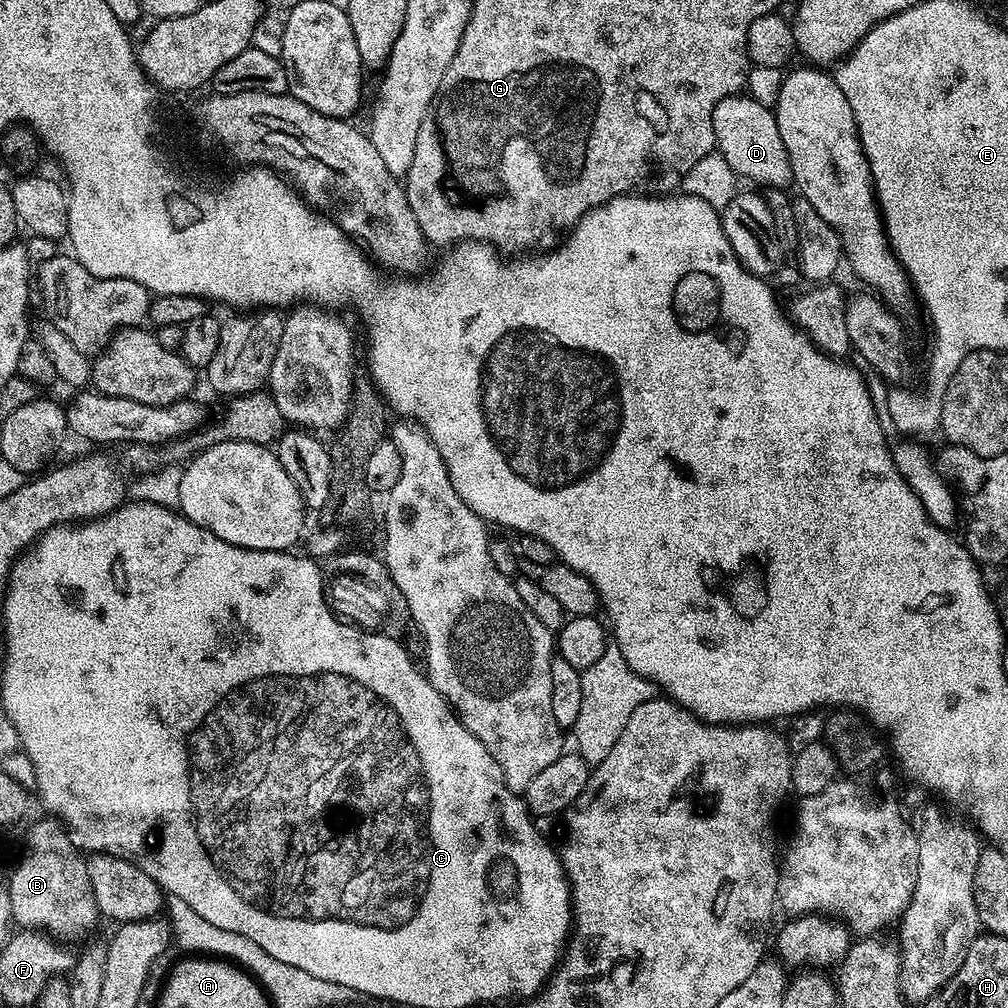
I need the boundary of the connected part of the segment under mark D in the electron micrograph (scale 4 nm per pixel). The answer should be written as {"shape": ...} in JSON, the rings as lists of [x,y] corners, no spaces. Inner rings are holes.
{"shape":[[[749,94],[727,96],[714,106],[712,121],[716,139],[715,151],[720,152],[722,158],[726,158],[726,162],[730,162],[730,170],[734,170],[741,181],[753,180],[754,183],[760,184],[756,186],[783,189],[787,189],[792,184],[790,158],[786,146],[782,146],[782,134],[778,134],[776,114],[771,107],[756,102]]]}

